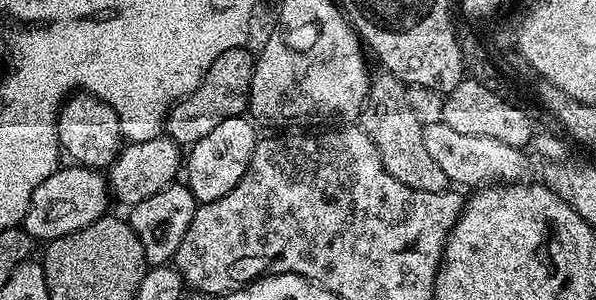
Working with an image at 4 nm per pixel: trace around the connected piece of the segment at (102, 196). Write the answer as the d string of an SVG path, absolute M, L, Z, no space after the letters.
M76 164L62 165L51 176L43 180L43 184L39 184L34 190L29 207L25 212L23 219L23 229L26 230L35 240L42 238L42 243L48 244L54 242L59 236L67 236L71 232L75 232L79 228L87 228L87 224L91 224L95 220L106 217L105 210L111 203L111 191L109 183L104 173L91 170L87 166L78 166Z

